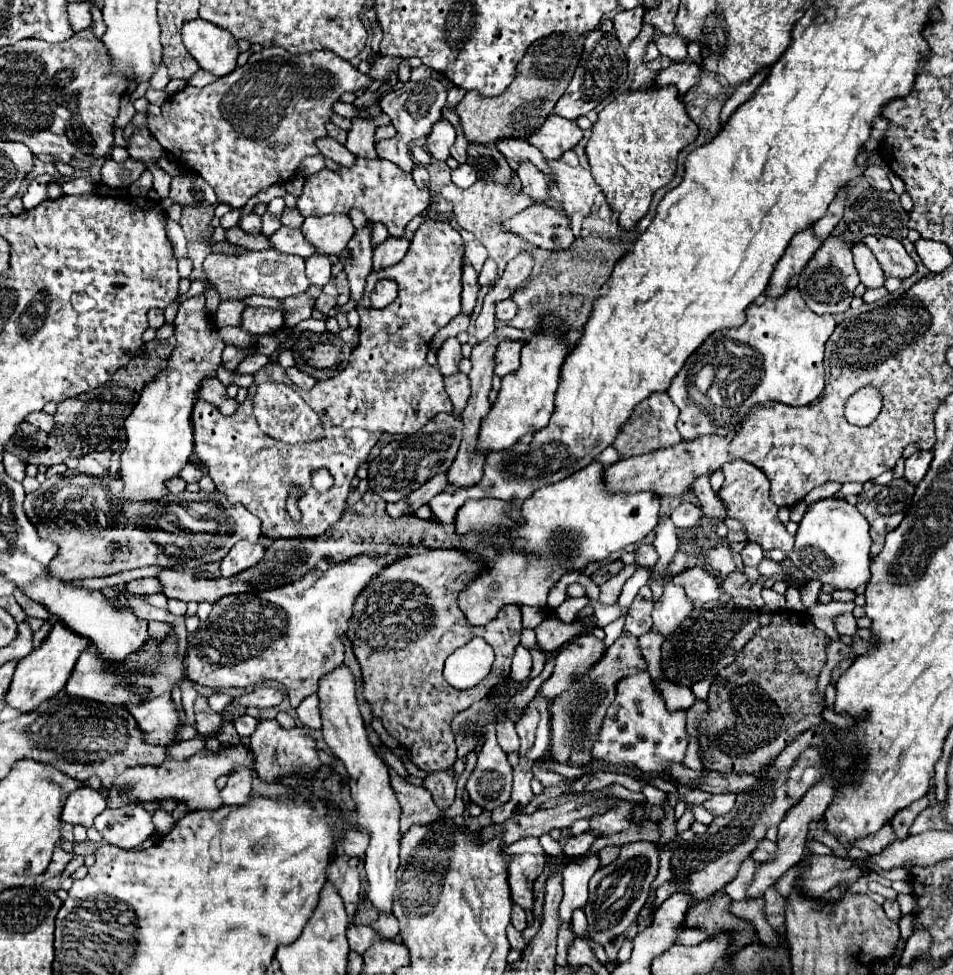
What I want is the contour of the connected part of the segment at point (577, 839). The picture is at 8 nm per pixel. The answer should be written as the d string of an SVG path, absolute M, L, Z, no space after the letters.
M582 833L578 836L570 837L565 843L563 849L569 857L579 856L586 853L595 840L596 837L588 833Z

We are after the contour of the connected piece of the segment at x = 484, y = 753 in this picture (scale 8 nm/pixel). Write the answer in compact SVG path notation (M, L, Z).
M488 725L486 743L478 753L478 765L466 783L472 803L486 811L506 803L512 789L512 767L508 765L506 753L496 743L494 727L496 725Z

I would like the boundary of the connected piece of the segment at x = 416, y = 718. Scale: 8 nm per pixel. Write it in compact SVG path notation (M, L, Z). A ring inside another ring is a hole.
M426 549L392 563L354 603L348 639L362 667L364 699L372 705L372 715L382 721L388 735L406 745L412 761L426 773L452 767L456 761L454 733L450 731L452 715L486 697L494 685L508 679L512 655L520 643L522 613L518 605L502 607L486 627L472 627L460 611L458 593L484 571L486 567L464 551ZM476 635L494 647L494 667L474 689L454 689L442 679L442 665L454 649Z

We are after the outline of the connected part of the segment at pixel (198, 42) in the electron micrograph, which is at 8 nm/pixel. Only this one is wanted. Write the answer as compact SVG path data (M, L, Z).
M192 19L182 23L182 41L198 65L212 75L222 77L236 69L238 47L230 31L206 19Z

